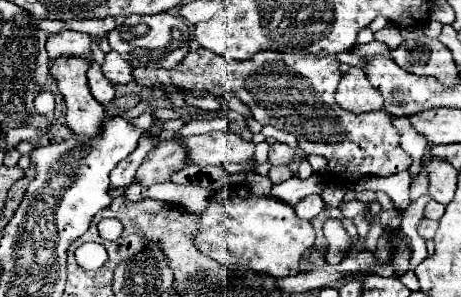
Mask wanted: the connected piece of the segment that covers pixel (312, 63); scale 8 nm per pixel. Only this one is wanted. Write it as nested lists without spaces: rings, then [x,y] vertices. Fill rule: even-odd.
[[[199,47],[197,51],[189,51],[183,63],[179,63],[175,69],[133,69],[133,81],[141,87],[163,87],[173,85],[179,91],[207,91],[221,99],[221,103],[227,103],[227,93],[235,95],[241,103],[245,103],[253,119],[257,119],[261,125],[273,125],[277,129],[289,131],[297,137],[299,149],[305,155],[323,155],[329,161],[329,171],[335,179],[349,183],[363,175],[395,175],[399,171],[407,171],[413,163],[409,153],[405,153],[399,145],[399,133],[391,123],[391,115],[387,111],[375,111],[375,113],[349,113],[343,111],[339,105],[331,105],[331,99],[335,99],[335,87],[339,85],[341,73],[339,63],[335,55],[317,57],[317,55],[289,55],[279,51],[259,51],[249,61],[227,61],[221,55],[215,55],[213,51],[207,51]]]

